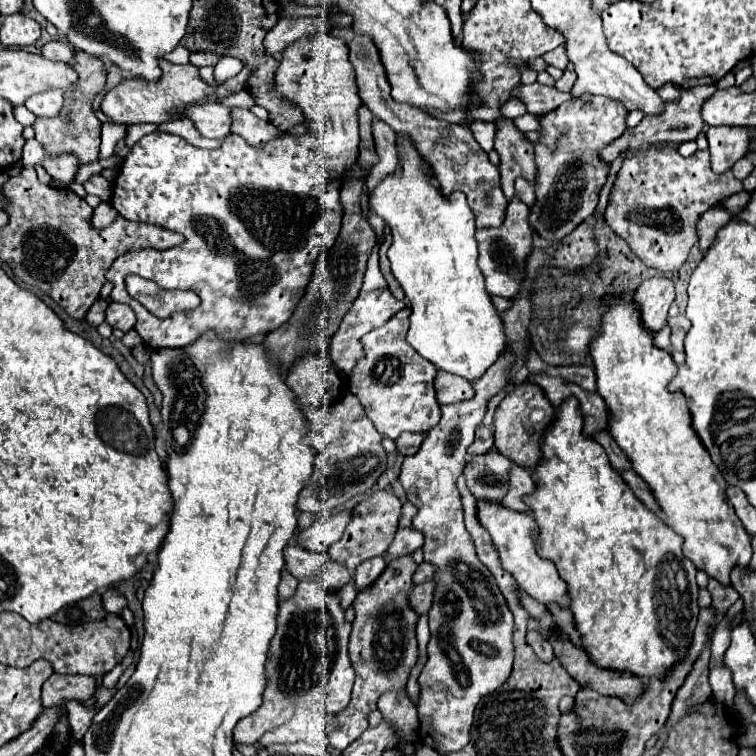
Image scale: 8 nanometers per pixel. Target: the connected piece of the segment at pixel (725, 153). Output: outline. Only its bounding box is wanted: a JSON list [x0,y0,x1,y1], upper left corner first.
[705,125,749,173]

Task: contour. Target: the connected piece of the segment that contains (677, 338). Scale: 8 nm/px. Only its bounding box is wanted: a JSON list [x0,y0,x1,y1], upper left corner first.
[669,313,689,351]

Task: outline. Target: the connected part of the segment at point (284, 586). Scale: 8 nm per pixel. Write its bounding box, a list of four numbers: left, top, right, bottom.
[279,569,299,601]

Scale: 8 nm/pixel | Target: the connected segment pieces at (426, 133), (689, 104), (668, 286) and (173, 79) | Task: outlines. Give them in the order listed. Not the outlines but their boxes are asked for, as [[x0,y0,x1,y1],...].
[[331,27,507,229],[599,85,715,165],[633,277,675,331],[101,61,215,125]]

